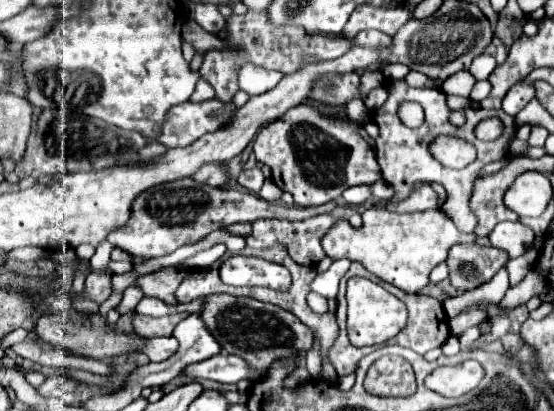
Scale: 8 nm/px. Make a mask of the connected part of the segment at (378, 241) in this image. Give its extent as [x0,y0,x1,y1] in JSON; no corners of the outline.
[322,209,476,293]

